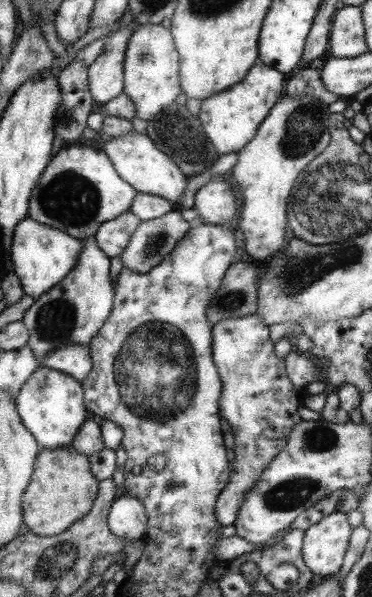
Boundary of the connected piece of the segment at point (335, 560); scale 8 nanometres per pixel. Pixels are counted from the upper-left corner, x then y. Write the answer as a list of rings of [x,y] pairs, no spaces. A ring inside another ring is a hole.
[[[335,511],[304,531],[303,556],[304,562],[317,577],[336,575],[344,565],[347,545],[351,543],[351,525],[347,523],[347,515]]]

